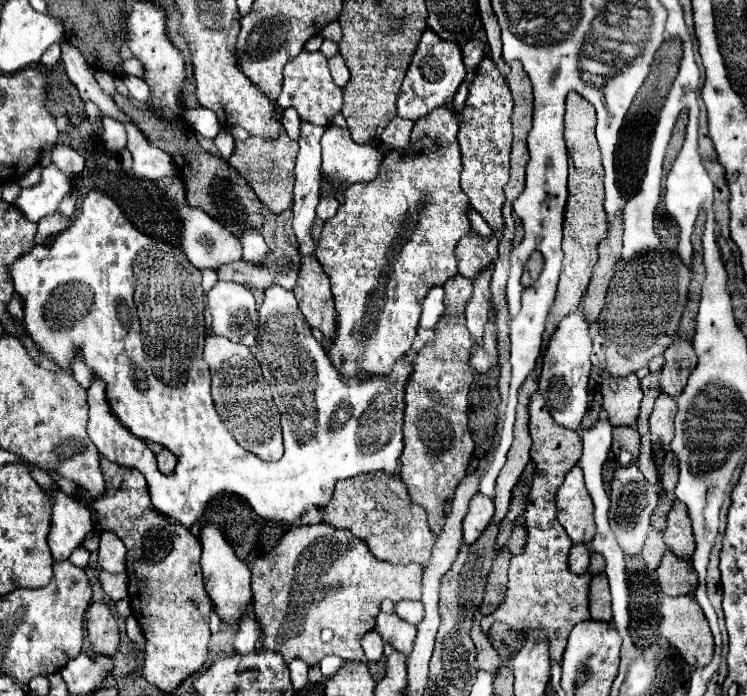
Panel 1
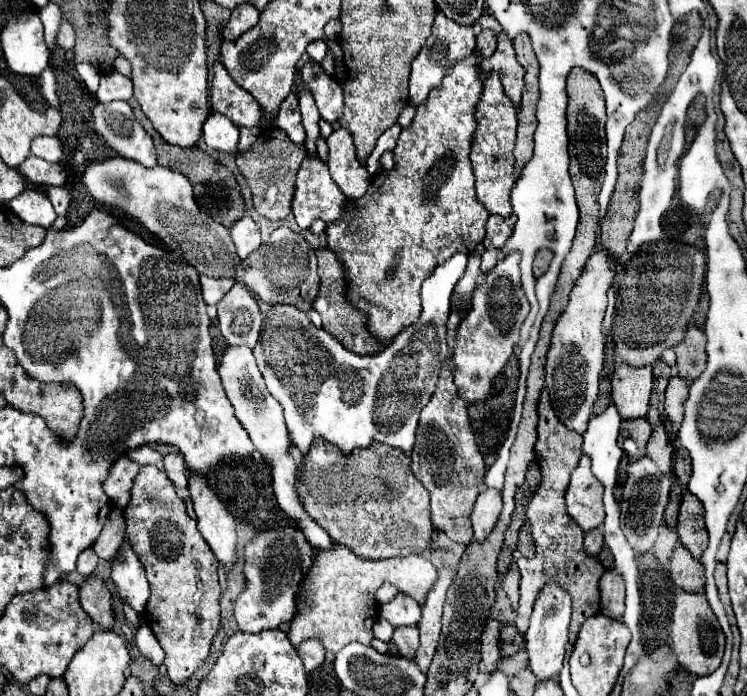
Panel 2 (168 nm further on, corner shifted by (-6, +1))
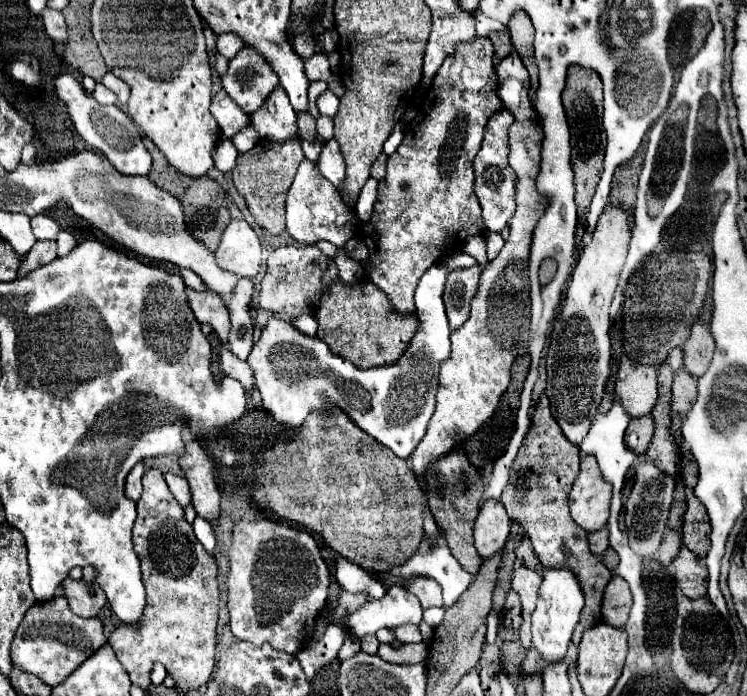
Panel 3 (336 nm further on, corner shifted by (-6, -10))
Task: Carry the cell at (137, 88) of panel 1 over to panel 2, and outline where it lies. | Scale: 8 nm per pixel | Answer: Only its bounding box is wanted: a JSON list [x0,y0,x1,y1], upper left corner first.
[96,71,132,103]

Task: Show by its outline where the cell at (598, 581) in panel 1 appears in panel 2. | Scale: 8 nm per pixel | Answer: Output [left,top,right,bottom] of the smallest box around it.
[600,569,624,619]

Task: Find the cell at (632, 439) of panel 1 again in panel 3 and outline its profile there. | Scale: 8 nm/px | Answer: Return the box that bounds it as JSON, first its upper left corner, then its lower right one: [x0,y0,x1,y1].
[628,416,654,456]

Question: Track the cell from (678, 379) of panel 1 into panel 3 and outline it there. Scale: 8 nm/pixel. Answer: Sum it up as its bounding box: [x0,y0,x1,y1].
[684,320,714,378]

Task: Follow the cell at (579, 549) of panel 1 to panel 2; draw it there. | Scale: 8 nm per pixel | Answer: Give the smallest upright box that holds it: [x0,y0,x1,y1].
[584,529,602,557]

